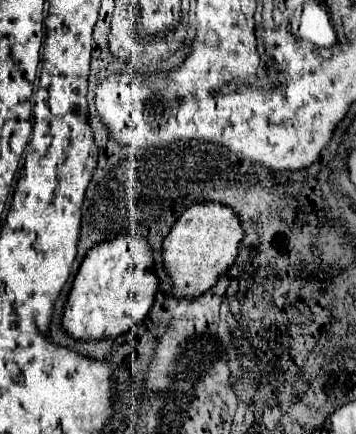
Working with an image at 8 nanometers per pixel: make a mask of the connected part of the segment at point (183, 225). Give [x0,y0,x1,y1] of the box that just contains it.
[163,201,243,297]

